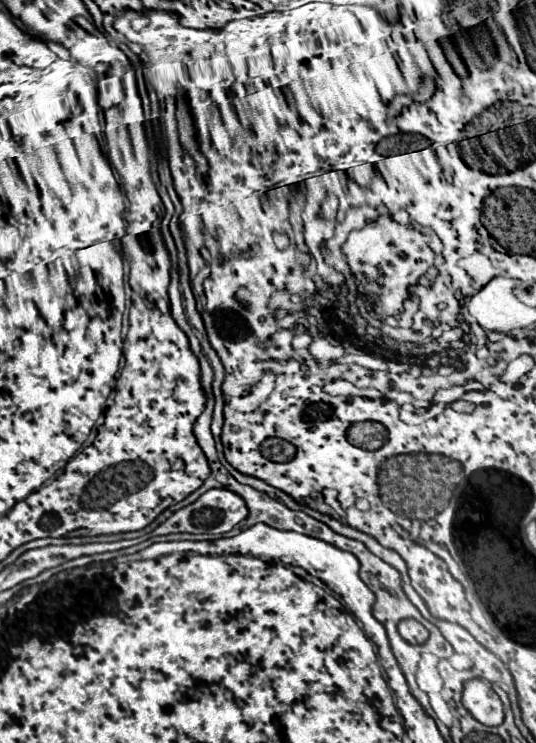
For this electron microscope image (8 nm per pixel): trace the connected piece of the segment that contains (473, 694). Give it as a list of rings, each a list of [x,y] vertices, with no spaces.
[[[468,680],[462,692],[464,708],[482,724],[498,726],[504,720],[504,708],[498,694],[484,680]]]

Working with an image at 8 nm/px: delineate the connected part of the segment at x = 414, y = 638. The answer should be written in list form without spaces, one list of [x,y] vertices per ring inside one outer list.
[[[412,618],[402,620],[402,622],[398,624],[398,632],[400,632],[400,636],[402,636],[406,642],[410,642],[410,644],[422,644],[422,642],[428,638],[428,630],[426,630],[420,622],[416,622],[416,620],[412,620]]]

